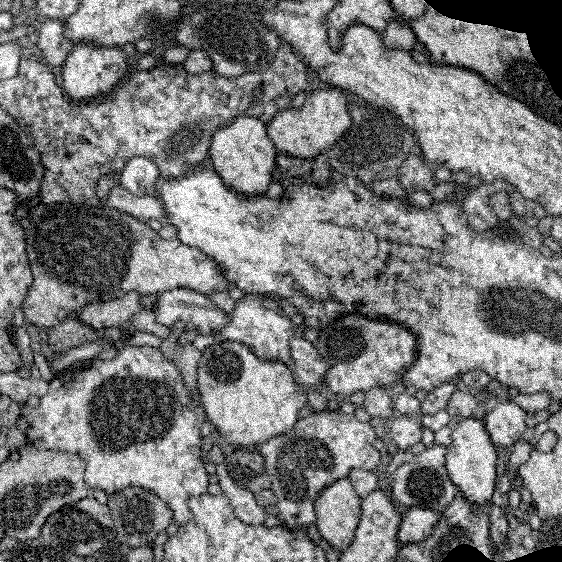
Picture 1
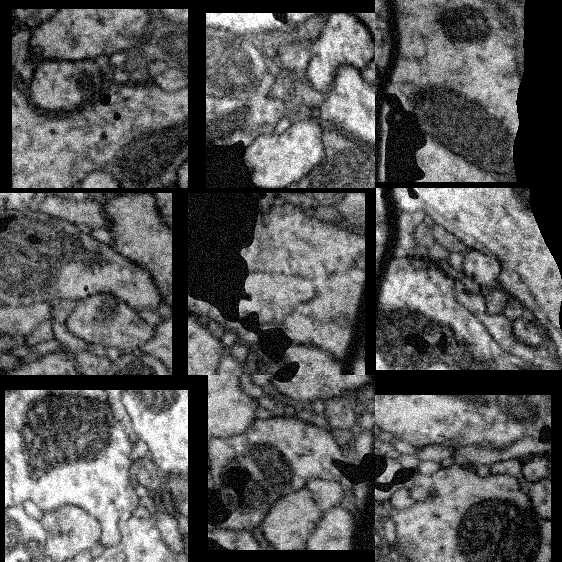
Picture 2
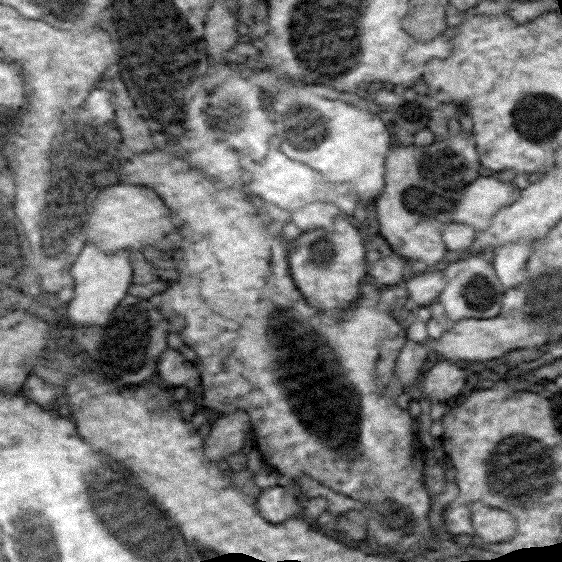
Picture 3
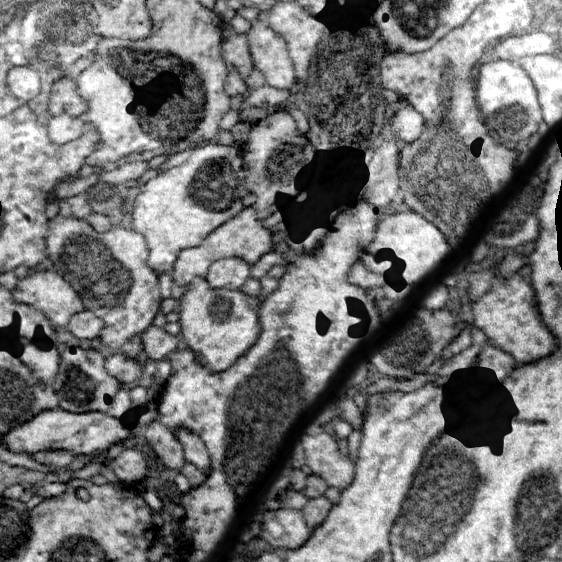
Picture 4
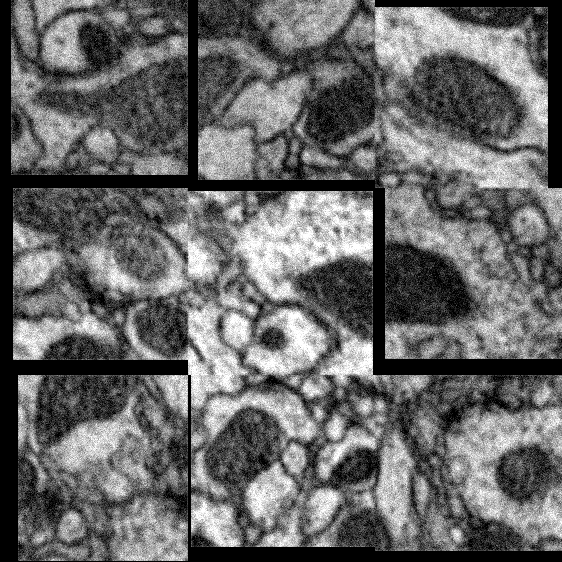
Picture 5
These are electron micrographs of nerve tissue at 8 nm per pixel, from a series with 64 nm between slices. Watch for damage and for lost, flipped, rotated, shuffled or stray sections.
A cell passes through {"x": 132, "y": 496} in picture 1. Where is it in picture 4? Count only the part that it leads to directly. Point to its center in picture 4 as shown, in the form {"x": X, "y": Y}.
{"x": 63, "y": 98}

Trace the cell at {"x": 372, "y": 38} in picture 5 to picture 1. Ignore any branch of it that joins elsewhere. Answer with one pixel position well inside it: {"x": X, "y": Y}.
{"x": 398, "y": 35}

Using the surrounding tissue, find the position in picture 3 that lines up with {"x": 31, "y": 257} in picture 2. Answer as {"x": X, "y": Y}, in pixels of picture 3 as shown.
{"x": 161, "y": 56}

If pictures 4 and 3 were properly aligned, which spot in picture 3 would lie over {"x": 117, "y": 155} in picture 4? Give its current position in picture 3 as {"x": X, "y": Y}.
{"x": 391, "y": 78}

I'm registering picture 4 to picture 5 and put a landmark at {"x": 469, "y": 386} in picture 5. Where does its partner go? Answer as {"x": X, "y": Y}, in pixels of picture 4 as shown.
{"x": 171, "y": 510}

